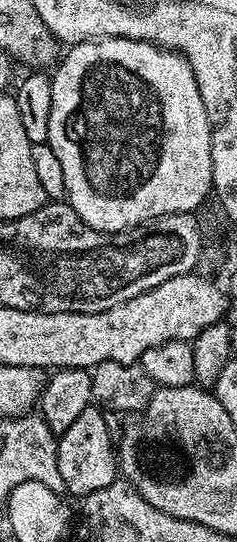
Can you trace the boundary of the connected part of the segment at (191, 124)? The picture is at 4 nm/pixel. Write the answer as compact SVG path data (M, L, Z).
M93 38L90 42L77 42L71 50L62 55L61 61L50 75L53 88L53 108L49 112L49 136L46 143L53 148L57 160L61 160L61 169L65 172L66 201L75 209L79 219L89 228L106 234L116 234L122 230L132 230L143 222L160 218L166 214L190 214L198 211L198 206L212 193L211 173L213 156L211 155L211 121L205 112L205 100L197 88L193 68L184 60L182 54L154 46L152 42L138 42L132 38Z

